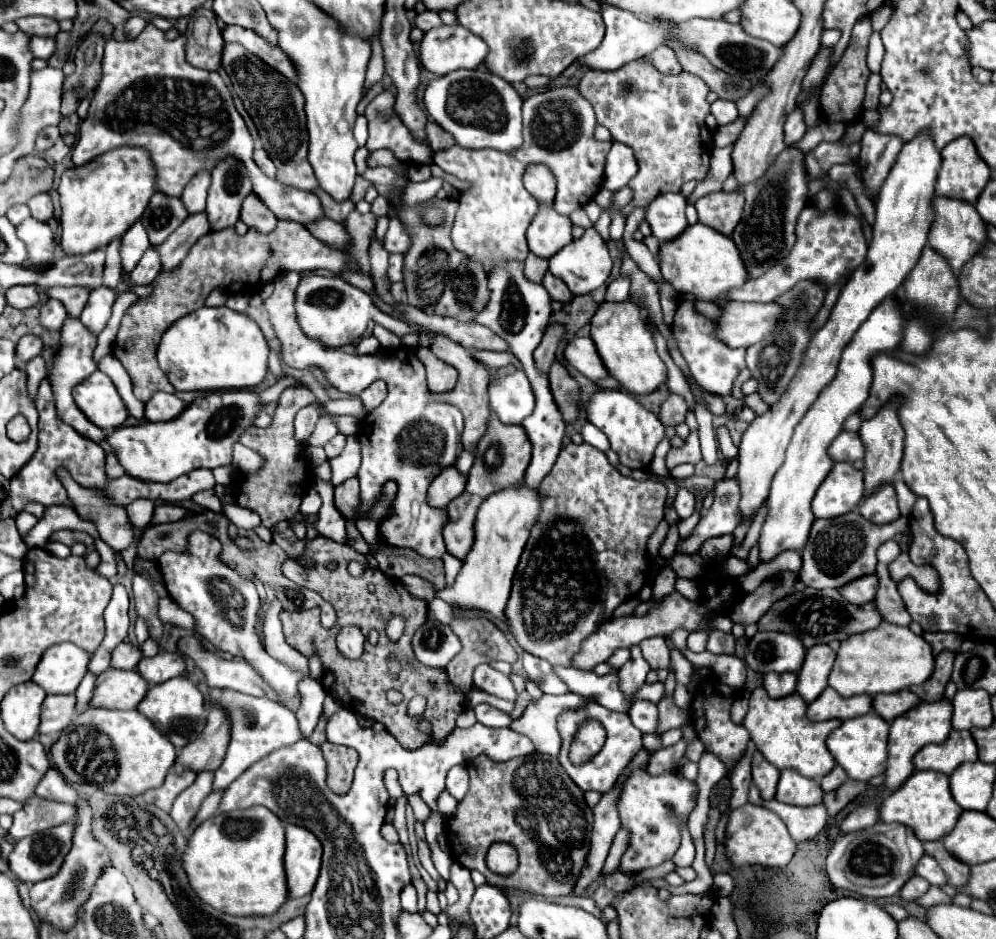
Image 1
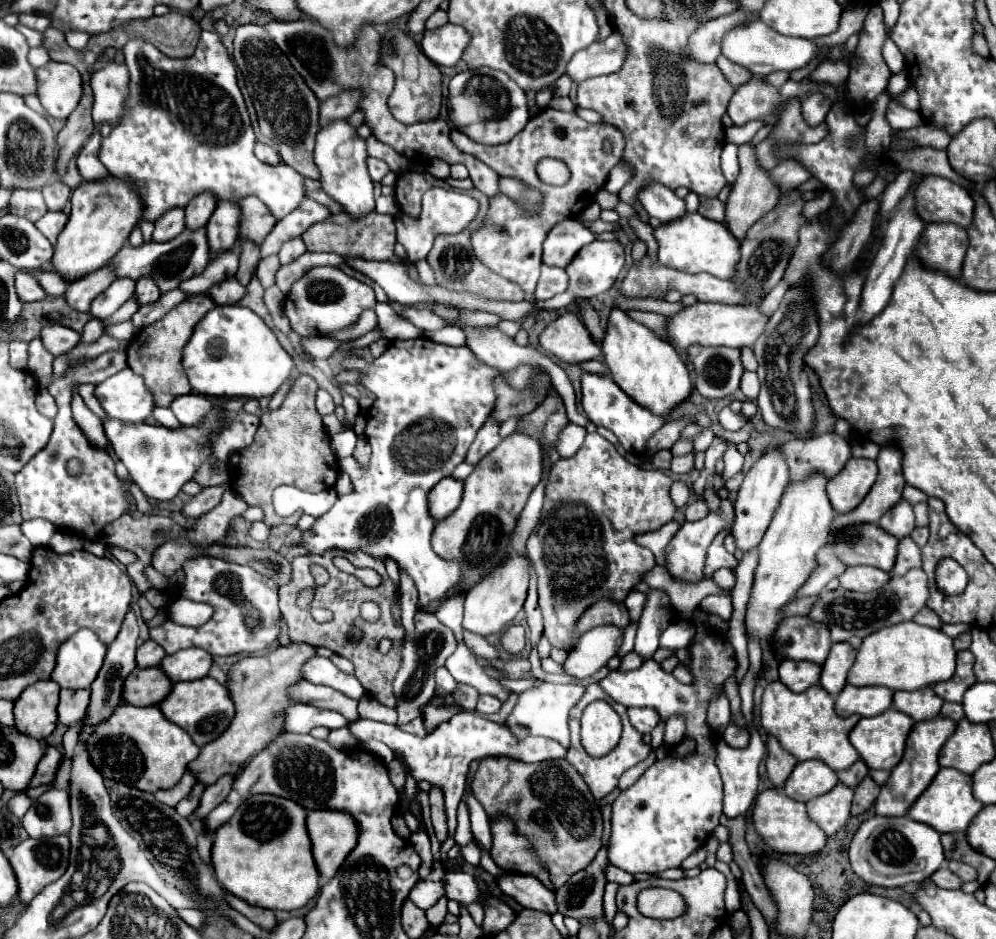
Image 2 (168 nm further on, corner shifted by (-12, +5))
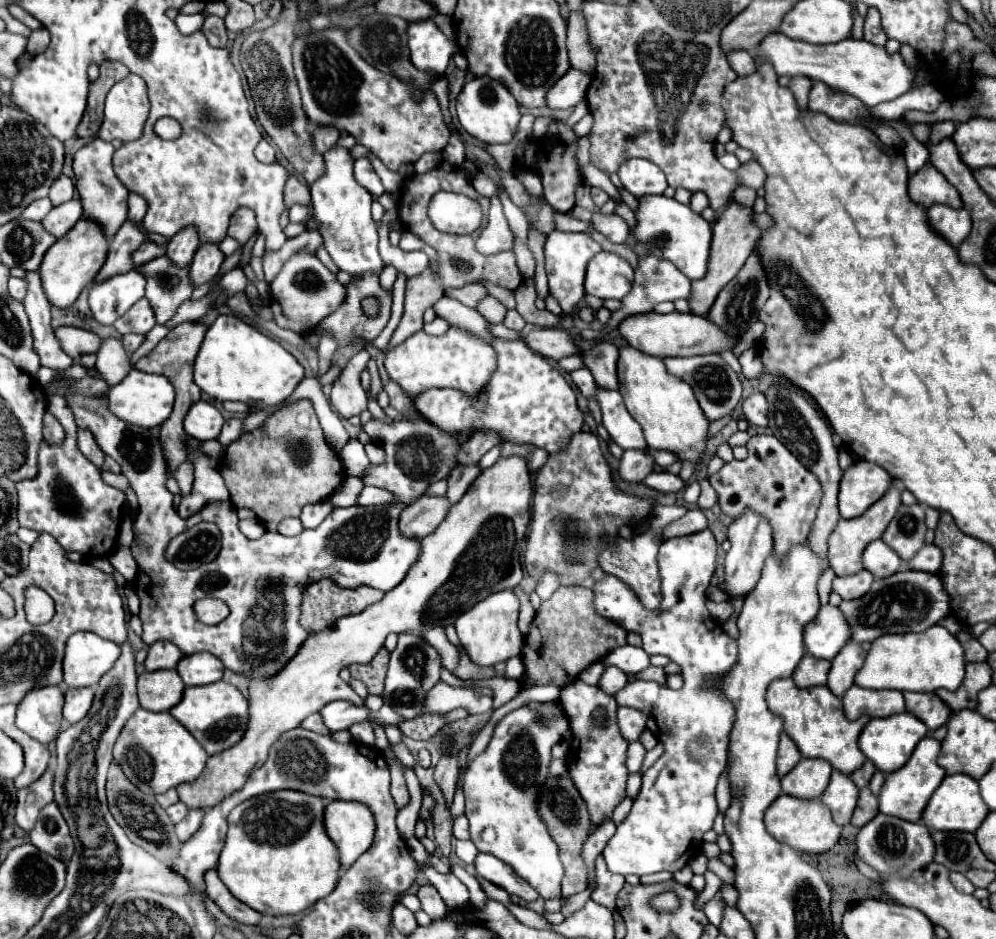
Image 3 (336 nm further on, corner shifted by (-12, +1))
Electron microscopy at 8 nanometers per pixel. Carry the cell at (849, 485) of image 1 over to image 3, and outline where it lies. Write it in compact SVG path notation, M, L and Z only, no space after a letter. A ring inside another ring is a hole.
M855 462L843 472L839 490L841 518L857 518L891 488L893 476L873 462Z

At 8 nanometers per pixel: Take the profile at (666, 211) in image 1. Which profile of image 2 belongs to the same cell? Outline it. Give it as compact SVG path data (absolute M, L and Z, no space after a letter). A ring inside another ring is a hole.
M651 184L649 188L645 188L645 192L641 192L639 196L639 202L649 216L659 218L661 222L671 222L687 214L685 202L673 190L659 184Z

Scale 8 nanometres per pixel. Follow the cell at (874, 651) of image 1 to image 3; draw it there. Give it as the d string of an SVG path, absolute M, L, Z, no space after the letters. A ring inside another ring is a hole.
M943 626L927 628L919 634L901 636L881 636L871 644L863 668L855 676L855 684L865 688L880 690L911 690L911 692L935 692L939 688L957 690L965 676L963 646L959 640ZM917 680L917 684L913 684Z

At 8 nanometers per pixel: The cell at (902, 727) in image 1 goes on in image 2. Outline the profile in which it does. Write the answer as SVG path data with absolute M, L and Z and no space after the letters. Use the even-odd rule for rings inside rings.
M941 714L931 720L915 722L913 732L909 734L909 740L905 744L905 756L901 758L897 768L893 768L887 784L881 786L881 794L875 802L875 814L879 814L879 816L905 816L911 802L919 798L919 794L931 784L933 776L937 774L937 770L939 770L937 754L939 754L941 746L945 744L945 740L953 734L953 730L955 730L955 722L951 718L941 716Z

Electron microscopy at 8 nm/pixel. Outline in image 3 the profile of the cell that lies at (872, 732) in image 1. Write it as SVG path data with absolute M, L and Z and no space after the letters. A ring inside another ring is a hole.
M909 712L893 714L889 718L873 718L859 736L859 748L881 772L889 774L893 770L899 770L911 758L919 740L923 740L927 734L929 734L929 728Z

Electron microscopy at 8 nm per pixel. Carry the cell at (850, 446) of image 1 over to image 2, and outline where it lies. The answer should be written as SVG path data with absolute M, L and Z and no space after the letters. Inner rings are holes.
M837 432L815 436L809 440L789 440L791 480L801 480L805 472L817 468L833 478L851 460L851 444Z

